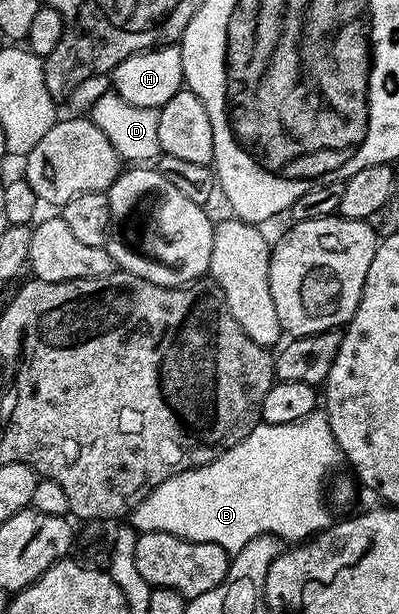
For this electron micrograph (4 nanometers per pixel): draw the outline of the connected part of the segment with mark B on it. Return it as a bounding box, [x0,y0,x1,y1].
[131,410,339,553]

